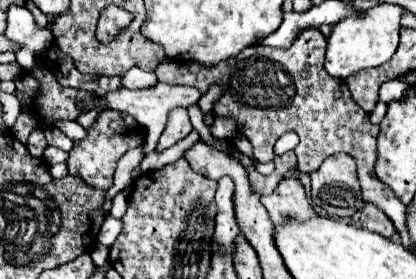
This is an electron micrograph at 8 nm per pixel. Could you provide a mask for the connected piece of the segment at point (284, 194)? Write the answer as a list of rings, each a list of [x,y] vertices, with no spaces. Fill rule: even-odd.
[[[292,176],[284,178],[276,186],[276,190],[270,196],[262,196],[260,202],[270,212],[274,224],[280,224],[288,218],[306,220],[308,216],[314,216],[314,210],[306,198],[302,182]]]

